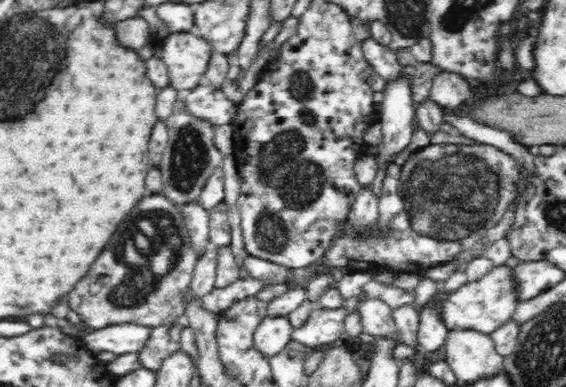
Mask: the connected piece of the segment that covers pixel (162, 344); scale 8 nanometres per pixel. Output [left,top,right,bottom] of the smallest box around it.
[139,324,174,368]

